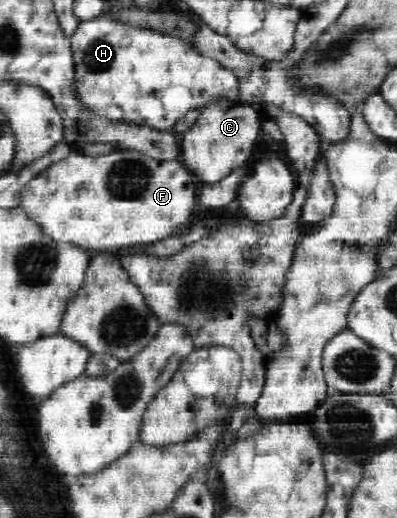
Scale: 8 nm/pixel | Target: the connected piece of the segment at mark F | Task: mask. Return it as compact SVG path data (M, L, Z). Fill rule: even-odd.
M131 148L100 153L97 157L72 152L32 178L21 190L20 207L57 242L73 244L93 254L97 250L155 242L184 230L193 208L198 206L199 183L181 159L159 160Z

